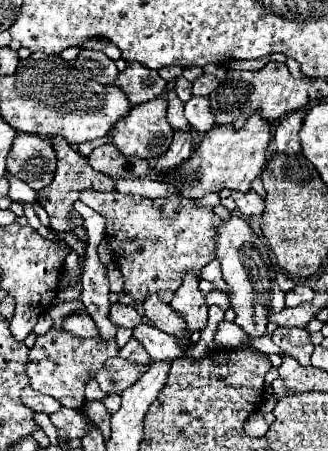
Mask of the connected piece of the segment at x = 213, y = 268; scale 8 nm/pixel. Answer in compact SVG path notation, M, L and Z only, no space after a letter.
M212 260L210 264L206 264L206 266L202 268L202 274L200 274L200 278L204 278L204 280L210 280L210 282L214 284L214 288L218 288L220 292L224 292L224 294L228 294L228 296L230 296L230 288L228 288L228 284L222 280L222 274L220 274L220 264L218 264L218 260Z

